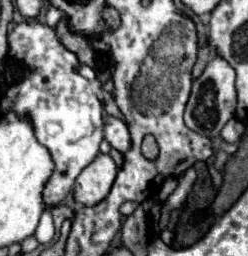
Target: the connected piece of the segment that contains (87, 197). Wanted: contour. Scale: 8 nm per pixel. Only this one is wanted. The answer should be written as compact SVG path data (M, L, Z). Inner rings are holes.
M99 153L91 165L87 165L75 181L73 197L81 205L97 205L107 197L117 177L117 165L111 155Z

